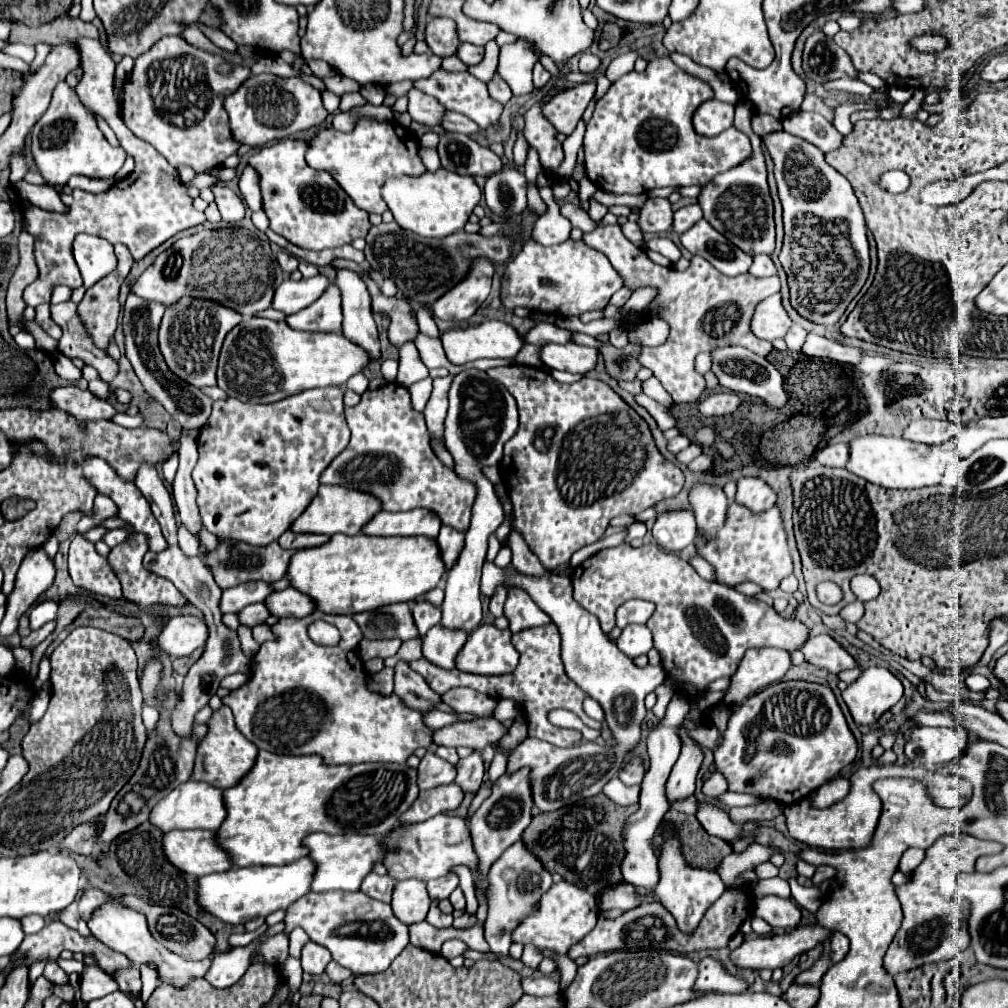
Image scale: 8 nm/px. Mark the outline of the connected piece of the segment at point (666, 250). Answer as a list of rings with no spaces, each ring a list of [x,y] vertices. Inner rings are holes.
[[[654,237],[654,239],[650,239],[650,241],[648,241],[648,249],[658,251],[658,253],[664,255],[666,259],[670,259],[670,263],[676,263],[676,261],[682,257],[680,249],[678,249],[678,247],[674,245],[674,241],[668,239],[668,237]]]

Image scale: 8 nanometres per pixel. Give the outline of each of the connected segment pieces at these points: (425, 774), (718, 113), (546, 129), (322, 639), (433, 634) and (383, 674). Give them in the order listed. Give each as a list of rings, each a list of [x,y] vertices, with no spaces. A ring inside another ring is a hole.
[[[426,753],[418,767],[418,785],[420,789],[434,789],[434,785],[452,783],[456,777],[456,767],[440,759],[434,753]]]
[[[710,99],[702,103],[694,113],[694,129],[698,135],[704,137],[716,137],[728,127],[732,127],[734,121],[734,105],[722,103],[718,99]]]
[[[542,101],[534,103],[528,109],[528,113],[524,113],[524,119],[526,119],[524,137],[532,147],[538,149],[542,167],[546,171],[550,171],[550,175],[554,175],[554,171],[558,169],[558,165],[564,159],[564,153],[562,153],[562,145],[554,137],[556,129],[542,117],[540,105],[542,105]]]
[[[318,620],[310,624],[308,635],[315,643],[324,646],[335,646],[340,641],[338,629],[323,620]]]
[[[436,625],[422,639],[422,653],[430,663],[434,663],[442,669],[454,667],[454,659],[456,659],[458,651],[464,647],[466,637],[468,637],[468,633],[462,629],[448,631],[448,627]]]
[[[382,669],[380,673],[370,675],[370,679],[368,679],[370,689],[374,689],[374,691],[378,691],[378,693],[382,693],[382,695],[390,695],[392,689],[394,689],[392,673],[394,673],[392,669]]]

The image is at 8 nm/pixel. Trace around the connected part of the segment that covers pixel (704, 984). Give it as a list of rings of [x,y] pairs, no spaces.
[[[706,955],[698,963],[698,979],[694,983],[696,993],[744,993],[748,991],[750,983],[734,973],[730,973],[724,963]]]

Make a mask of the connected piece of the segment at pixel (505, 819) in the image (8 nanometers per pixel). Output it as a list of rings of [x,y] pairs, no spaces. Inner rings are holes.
[[[522,769],[522,773],[514,775],[502,775],[492,785],[492,795],[480,805],[480,809],[470,817],[470,833],[474,839],[474,849],[480,857],[482,871],[486,873],[490,865],[512,845],[516,843],[524,829],[530,825],[532,815],[532,797],[530,797],[530,785],[528,785],[528,769]]]

